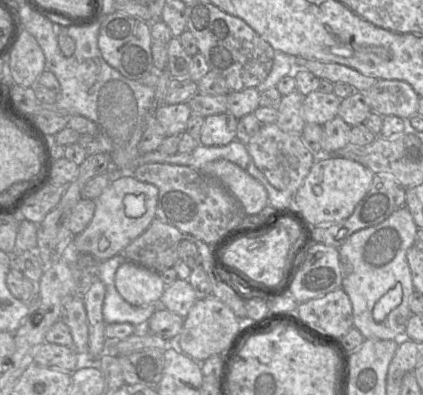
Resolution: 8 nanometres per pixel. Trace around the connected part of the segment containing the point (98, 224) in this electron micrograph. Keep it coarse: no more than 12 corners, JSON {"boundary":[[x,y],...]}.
{"boundary":[[114,175],[73,242],[101,261],[156,217],[158,188]]}

